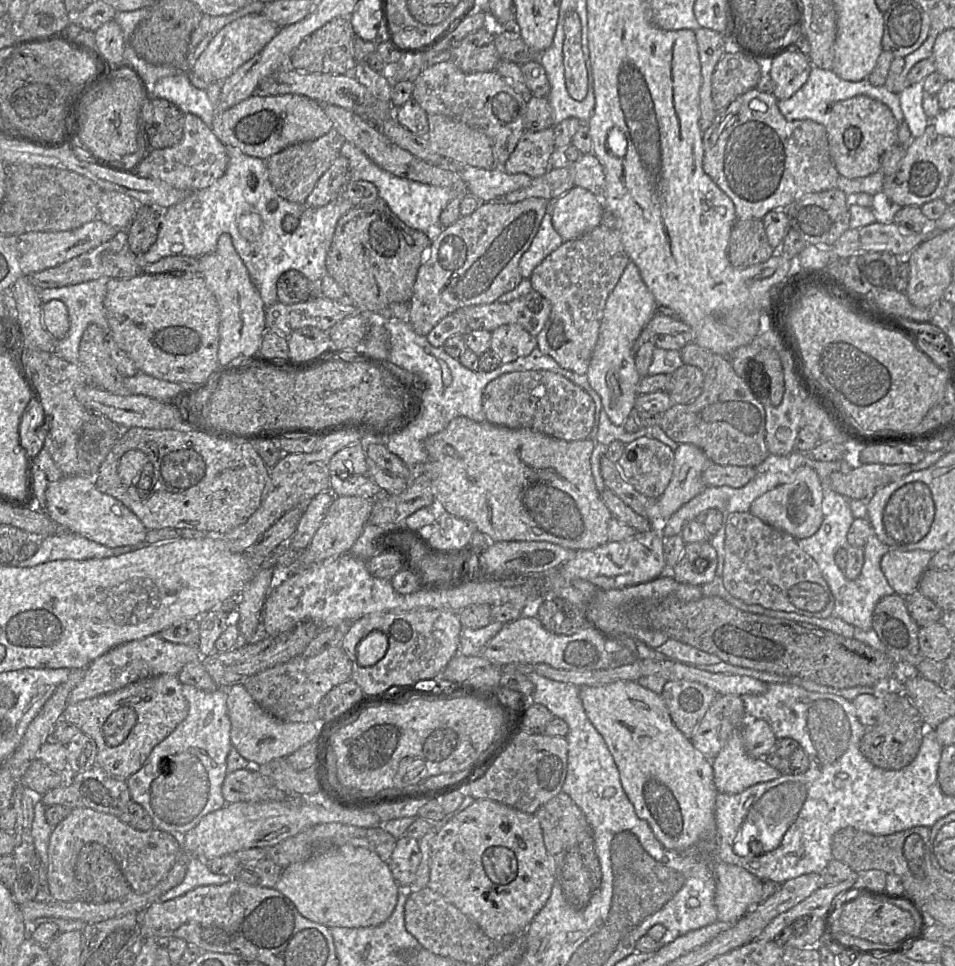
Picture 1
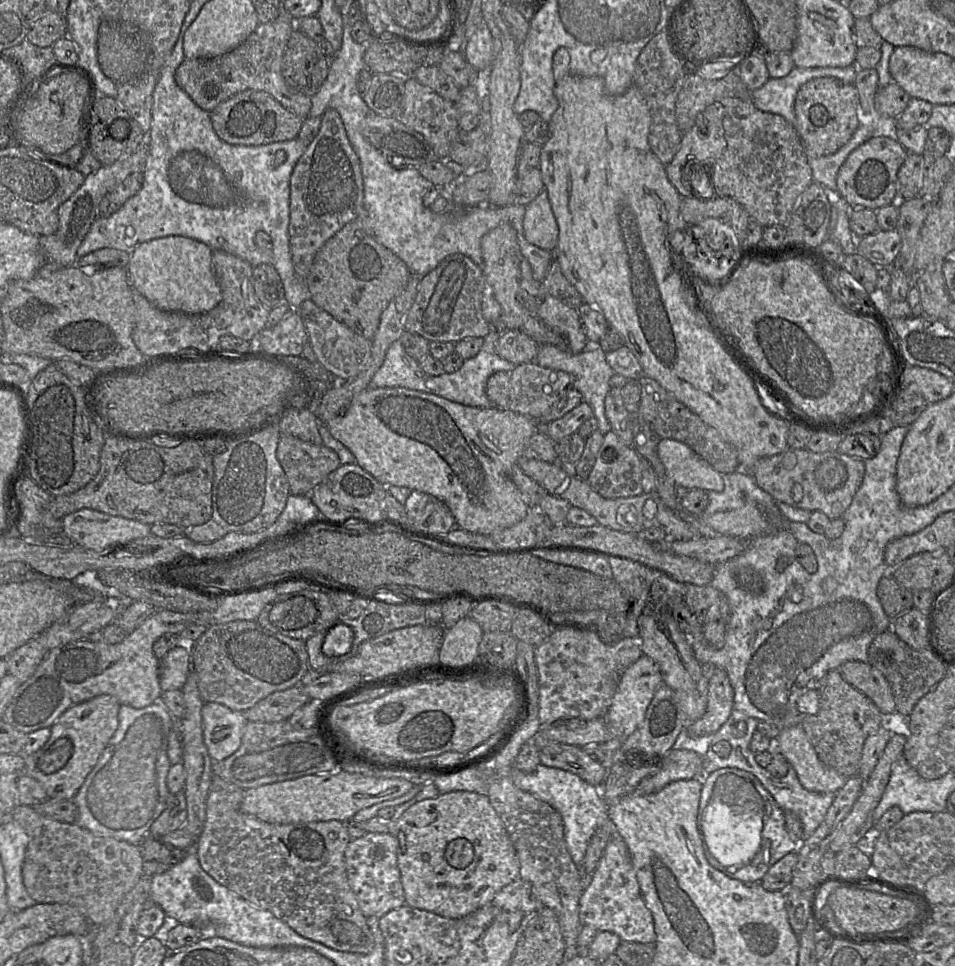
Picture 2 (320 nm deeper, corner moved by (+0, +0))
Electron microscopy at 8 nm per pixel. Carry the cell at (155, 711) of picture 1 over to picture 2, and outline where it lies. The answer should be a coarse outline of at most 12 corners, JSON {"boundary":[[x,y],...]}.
{"boundary":[[99,695],[67,709],[24,756],[49,799],[73,799],[119,726]]}

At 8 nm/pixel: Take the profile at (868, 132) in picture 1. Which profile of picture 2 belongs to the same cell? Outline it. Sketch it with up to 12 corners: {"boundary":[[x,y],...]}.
{"boundary":[[814,78],[795,98],[807,156],[843,147],[860,124],[859,94]]}

